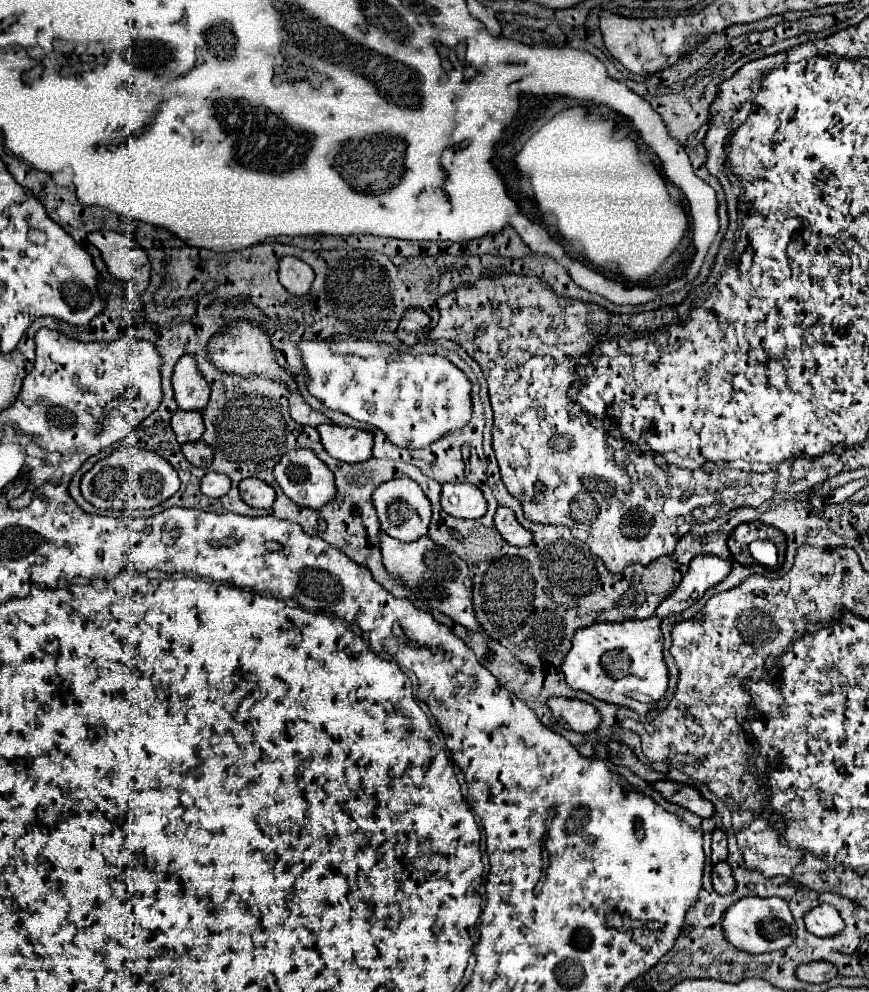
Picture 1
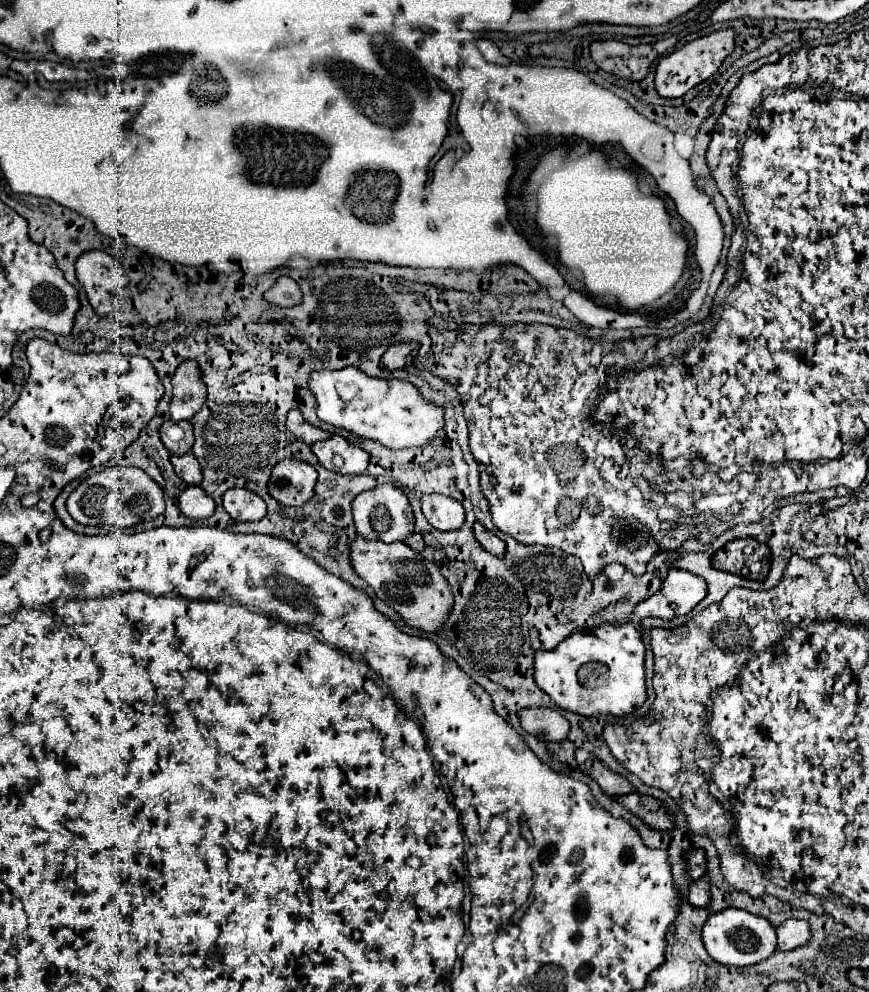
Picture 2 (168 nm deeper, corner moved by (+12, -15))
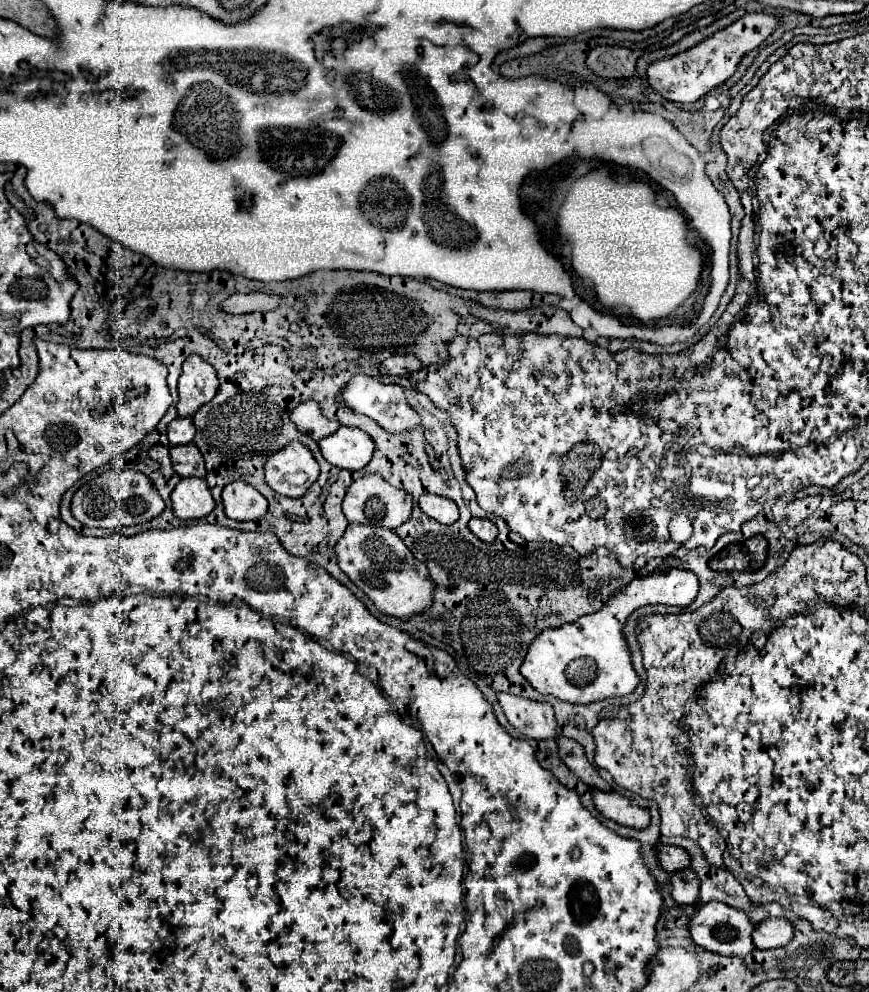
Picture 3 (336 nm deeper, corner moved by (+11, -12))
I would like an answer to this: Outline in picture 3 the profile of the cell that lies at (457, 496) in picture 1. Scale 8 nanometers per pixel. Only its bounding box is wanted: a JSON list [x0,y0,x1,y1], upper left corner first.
[420,494,458,524]

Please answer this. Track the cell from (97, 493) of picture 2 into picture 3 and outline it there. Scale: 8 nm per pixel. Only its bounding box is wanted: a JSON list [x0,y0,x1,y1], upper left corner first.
[72,470,164,528]

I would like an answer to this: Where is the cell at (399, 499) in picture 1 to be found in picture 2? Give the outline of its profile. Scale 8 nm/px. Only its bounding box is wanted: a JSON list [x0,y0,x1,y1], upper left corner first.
[351,483,413,543]

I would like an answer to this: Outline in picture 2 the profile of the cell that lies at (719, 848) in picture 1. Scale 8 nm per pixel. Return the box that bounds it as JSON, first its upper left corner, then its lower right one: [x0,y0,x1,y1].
[683,849,707,879]

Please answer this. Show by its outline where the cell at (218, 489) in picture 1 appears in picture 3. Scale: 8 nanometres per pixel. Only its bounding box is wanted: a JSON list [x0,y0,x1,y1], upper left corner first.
[172,478,214,520]

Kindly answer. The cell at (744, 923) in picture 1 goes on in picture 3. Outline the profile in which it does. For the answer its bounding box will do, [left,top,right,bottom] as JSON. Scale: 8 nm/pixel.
[690,902,756,958]

